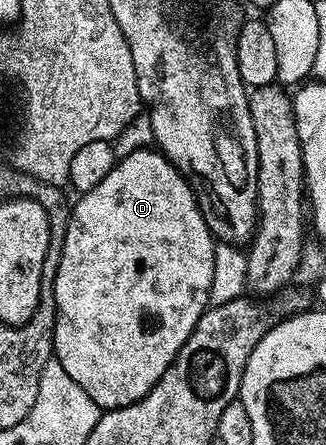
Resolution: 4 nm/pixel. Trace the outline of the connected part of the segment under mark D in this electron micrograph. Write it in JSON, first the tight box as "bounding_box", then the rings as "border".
{"bounding_box":[54,149,217,409],"border":[[[158,149],[152,151],[131,151],[127,156],[120,158],[116,162],[113,169],[109,169],[109,177],[105,177],[105,181],[100,181],[97,185],[93,185],[93,189],[82,192],[78,196],[79,200],[74,200],[71,207],[71,220],[67,222],[67,232],[65,233],[65,245],[61,249],[61,257],[59,263],[54,264],[56,269],[55,279],[55,350],[54,358],[61,361],[61,365],[65,369],[65,373],[69,373],[69,377],[73,377],[73,381],[77,381],[77,385],[81,385],[81,389],[85,389],[85,393],[89,393],[89,397],[93,397],[93,401],[97,401],[100,409],[110,409],[113,407],[124,407],[125,405],[133,405],[137,401],[141,401],[153,389],[153,385],[157,385],[157,381],[165,373],[165,369],[169,369],[169,365],[177,357],[177,353],[181,349],[181,345],[185,345],[185,341],[195,331],[197,321],[202,317],[204,311],[209,306],[211,297],[211,286],[213,285],[213,253],[215,252],[215,244],[217,242],[214,235],[207,228],[205,217],[199,208],[199,202],[195,200],[195,191],[191,188],[187,179],[167,160],[166,155]]]}

